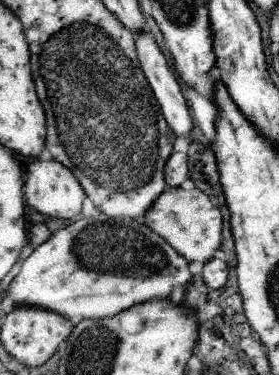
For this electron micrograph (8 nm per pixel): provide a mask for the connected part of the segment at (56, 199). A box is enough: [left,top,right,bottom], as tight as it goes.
[25,160,86,221]

